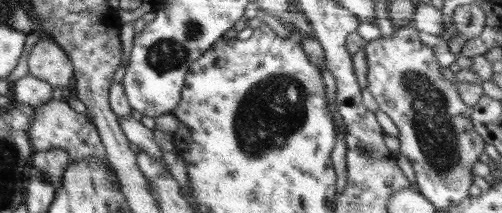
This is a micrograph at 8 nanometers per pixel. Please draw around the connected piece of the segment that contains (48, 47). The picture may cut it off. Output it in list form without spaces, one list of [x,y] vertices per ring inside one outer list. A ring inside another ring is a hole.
[[[42,36],[28,54],[29,74],[53,87],[68,88],[74,68],[68,55],[51,38]]]

